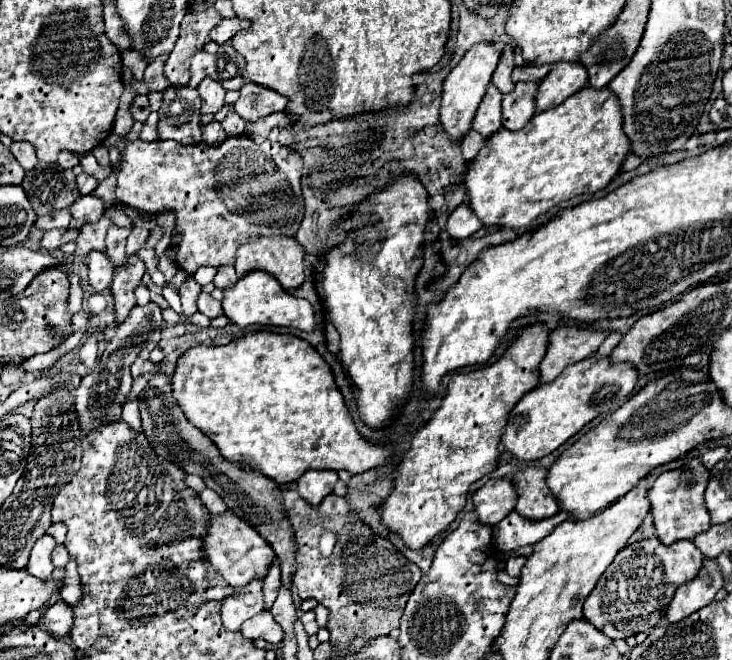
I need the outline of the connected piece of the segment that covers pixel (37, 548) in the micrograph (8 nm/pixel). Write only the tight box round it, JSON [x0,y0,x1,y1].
[28,535,56,581]

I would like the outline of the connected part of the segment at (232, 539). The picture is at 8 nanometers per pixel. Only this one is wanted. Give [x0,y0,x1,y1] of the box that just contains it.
[204,511,276,591]

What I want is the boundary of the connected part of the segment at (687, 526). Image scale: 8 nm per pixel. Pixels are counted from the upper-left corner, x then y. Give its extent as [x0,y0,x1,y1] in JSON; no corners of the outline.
[648,457,710,545]

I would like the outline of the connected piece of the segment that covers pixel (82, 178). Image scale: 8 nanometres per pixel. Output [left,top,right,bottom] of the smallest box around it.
[76,173,98,195]

